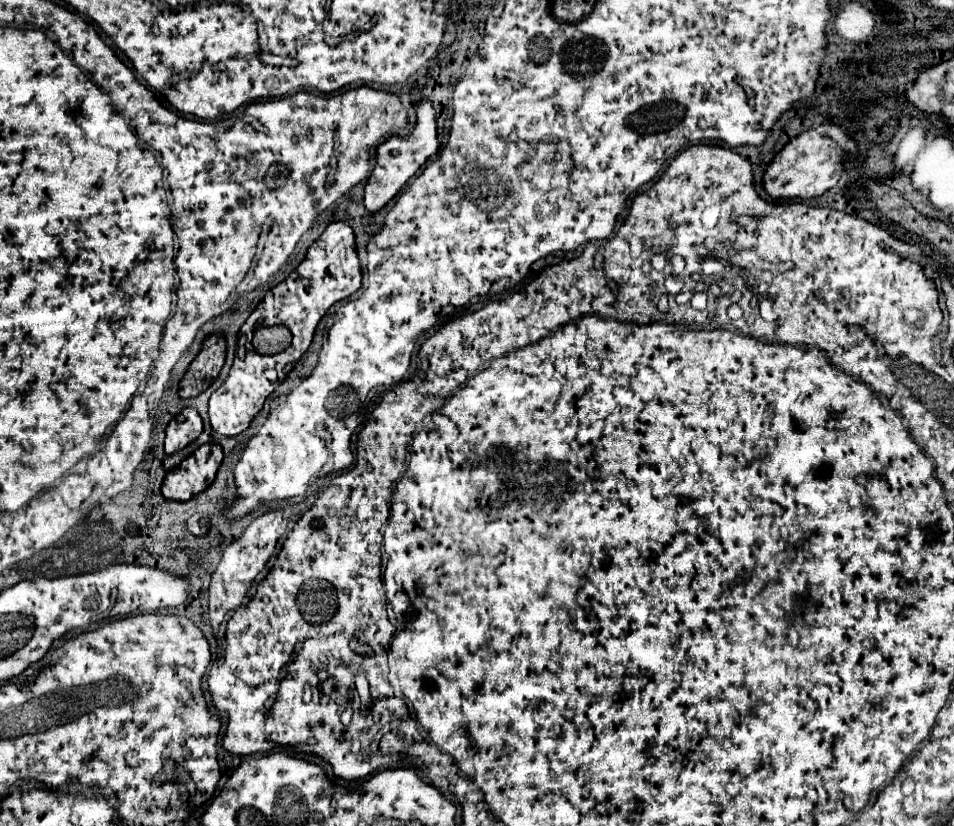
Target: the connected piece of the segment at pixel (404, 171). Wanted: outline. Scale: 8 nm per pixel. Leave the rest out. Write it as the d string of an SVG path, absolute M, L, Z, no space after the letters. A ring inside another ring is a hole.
M428 98L420 100L420 104L416 106L416 114L418 114L418 120L416 120L416 126L410 134L393 135L378 148L378 162L376 162L376 168L374 168L368 184L366 184L366 196L364 196L364 206L370 212L378 212L382 206L386 206L400 192L400 188L410 180L410 176L414 176L416 170L420 166L424 166L424 162L432 154L436 154L440 148L438 128L436 128L436 110Z

